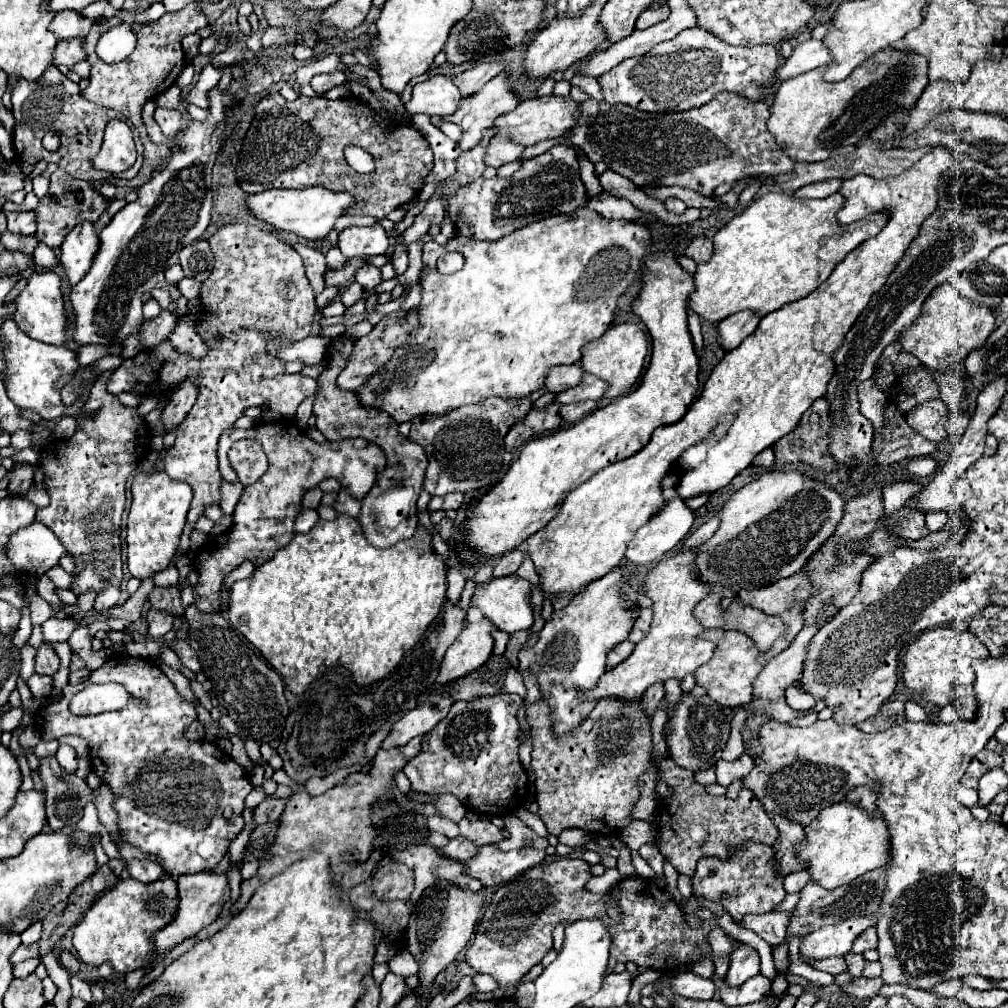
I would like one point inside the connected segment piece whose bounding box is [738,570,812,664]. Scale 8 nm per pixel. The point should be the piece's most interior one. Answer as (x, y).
(788, 598)

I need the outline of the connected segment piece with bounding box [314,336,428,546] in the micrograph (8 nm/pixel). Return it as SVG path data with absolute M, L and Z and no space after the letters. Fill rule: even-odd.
M342 336L332 338L328 352L326 352L326 360L328 360L326 370L316 380L318 382L316 400L314 400L316 428L330 442L338 442L338 440L346 440L346 438L364 438L364 440L376 444L378 448L382 448L382 452L386 454L386 460L388 460L386 468L382 472L378 472L376 484L360 500L362 508L360 508L358 520L362 524L362 530L364 530L368 542L372 542L374 546L392 546L398 540L410 538L418 526L418 520L410 520L410 516L412 514L416 516L414 500L418 498L418 494L422 490L422 480L424 480L428 460L426 460L426 454L420 444L412 442L410 438L406 438L398 432L396 420L392 420L388 414L384 414L376 408L364 408L360 404L360 398L356 392L346 392L346 390L338 388L336 378L348 364L352 352L354 352L352 338L342 338ZM396 464L402 464L404 470L398 472L394 478L390 478L390 468Z

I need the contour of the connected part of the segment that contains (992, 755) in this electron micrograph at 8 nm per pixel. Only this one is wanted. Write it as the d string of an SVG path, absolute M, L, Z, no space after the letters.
M982 750L982 752L978 752L976 758L978 758L982 764L990 766L990 768L994 768L994 766L1002 766L1002 756L991 750Z

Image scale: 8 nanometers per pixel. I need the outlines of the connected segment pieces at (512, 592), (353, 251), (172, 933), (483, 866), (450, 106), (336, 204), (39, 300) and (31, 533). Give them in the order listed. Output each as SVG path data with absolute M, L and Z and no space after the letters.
M516 574L494 578L486 588L474 592L472 604L478 606L502 632L516 632L532 626L530 582Z
M376 224L368 228L344 228L338 238L338 248L346 258L354 256L376 256L386 254L390 248L390 240L386 230Z
M228 870L222 874L208 874L208 872L198 872L198 874L186 874L178 878L178 892L180 892L180 906L178 906L178 920L170 924L170 928L164 928L158 932L158 944L156 944L156 954L162 950L170 950L176 944L184 942L188 936L198 934L204 926L216 920L220 914L222 906L230 902L230 884L228 884Z
M486 844L484 848L478 850L478 856L474 856L474 860L466 862L466 872L482 880L484 886L494 888L542 864L544 858L546 858L544 850L520 848L520 850L502 852L496 844Z
M432 76L426 82L420 82L412 90L412 100L404 104L410 116L428 114L428 116L452 116L458 110L462 94L458 86L448 76Z
M312 186L302 190L266 190L260 194L252 194L248 196L246 208L250 210L250 214L258 216L260 220L276 228L294 232L302 238L318 240L318 238L326 238L334 228L334 222L356 202L358 196L354 196L352 192L332 192L324 186Z
M34 272L28 280L28 286L20 292L16 298L16 312L12 320L18 324L22 332L26 332L30 338L52 344L52 346L64 346L66 344L66 310L64 310L64 298L62 298L62 280L56 272Z
M32 522L10 538L8 552L10 560L14 560L22 572L40 576L58 566L60 558L66 554L66 548L50 528L40 522Z

